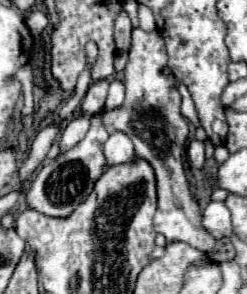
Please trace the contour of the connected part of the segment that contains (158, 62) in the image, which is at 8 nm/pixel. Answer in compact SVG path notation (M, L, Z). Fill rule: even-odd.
M139 27L133 29L129 63L123 75L123 83L127 89L125 103L123 107L107 111L107 131L125 131L133 139L137 155L145 159L155 171L159 197L159 209L153 219L155 231L163 233L167 241L183 241L203 253L209 253L215 247L215 237L203 227L203 213L199 209L199 201L189 189L189 181L181 161L189 135L189 123L179 111L181 95L175 87L175 79L163 73L165 65L167 53L161 33L147 33Z

